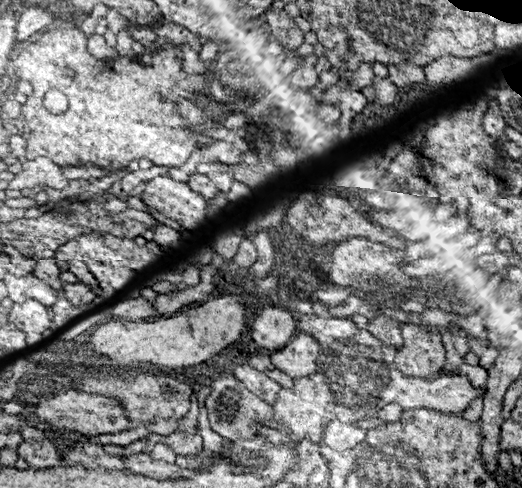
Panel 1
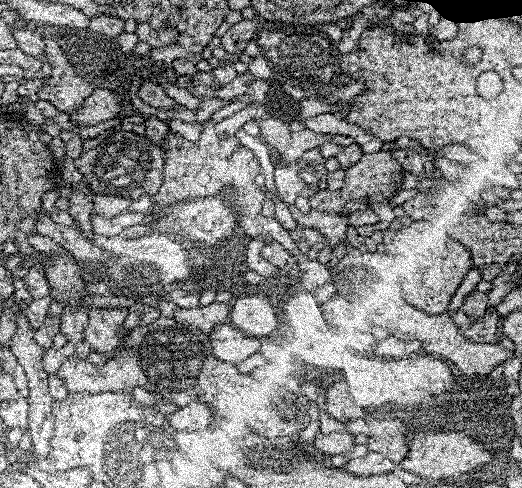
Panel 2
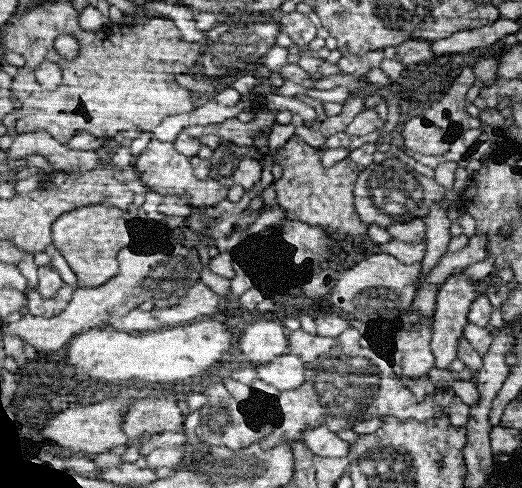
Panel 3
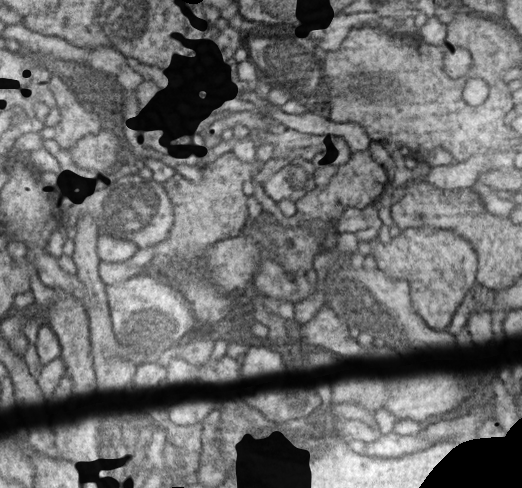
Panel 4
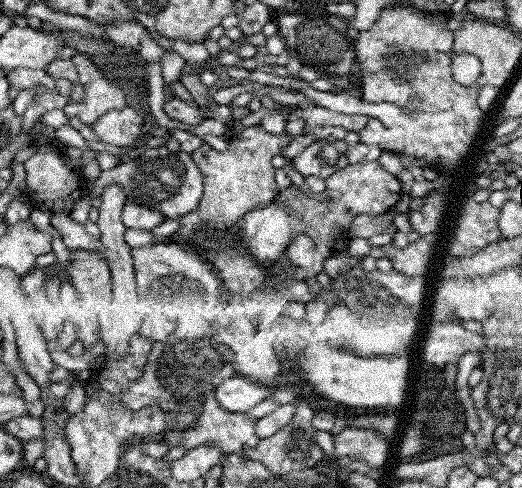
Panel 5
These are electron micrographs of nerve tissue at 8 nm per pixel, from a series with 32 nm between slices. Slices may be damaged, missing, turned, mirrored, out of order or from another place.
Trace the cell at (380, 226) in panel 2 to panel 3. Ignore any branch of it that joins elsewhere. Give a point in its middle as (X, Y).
(153, 200)

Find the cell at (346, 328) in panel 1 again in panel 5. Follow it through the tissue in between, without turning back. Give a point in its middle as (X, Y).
(243, 335)

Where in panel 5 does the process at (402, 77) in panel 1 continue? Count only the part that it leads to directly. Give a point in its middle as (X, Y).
(126, 34)

